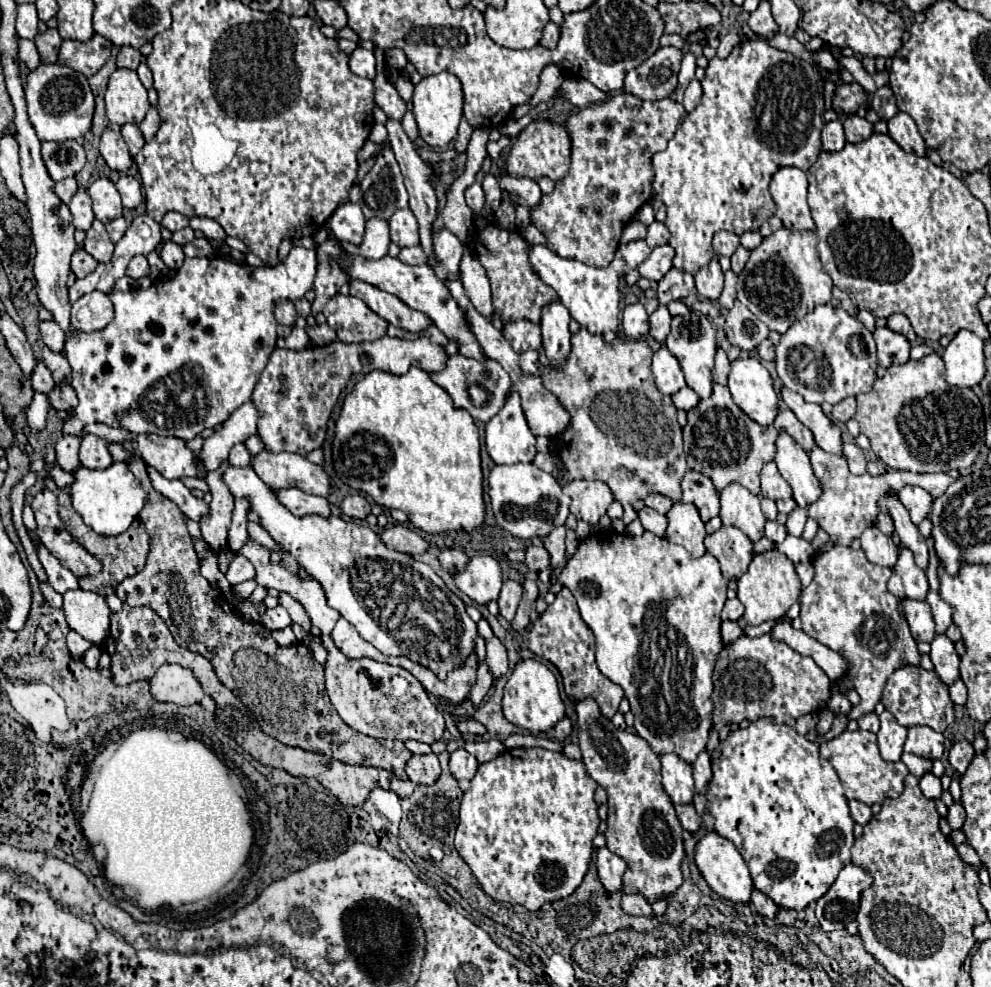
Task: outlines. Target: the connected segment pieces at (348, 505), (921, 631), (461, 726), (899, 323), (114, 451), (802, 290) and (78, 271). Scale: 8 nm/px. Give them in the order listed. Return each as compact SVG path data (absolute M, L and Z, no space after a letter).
M348 495L340 505L342 513L352 519L366 519L370 515L370 503L362 495Z
M904 599L902 601L902 609L904 609L904 617L906 617L908 625L910 625L910 631L912 631L914 639L930 643L936 637L930 605L926 601Z
M464 719L464 721L458 721L456 723L456 727L458 727L458 731L462 733L462 735L476 735L476 737L480 737L480 735L484 735L484 725L482 723L476 723L474 719Z
M896 313L896 315L888 317L888 327L890 327L892 331L896 331L896 333L904 335L910 343L914 343L914 341L916 341L916 333L914 333L914 329L912 329L912 325L910 325L910 321L908 321L908 317L906 317L906 315Z
M116 441L108 443L108 451L110 451L110 455L112 455L114 461L124 461L124 463L128 463L128 459L136 457L132 451L128 451L122 443L116 443Z
M780 229L750 253L744 271L738 275L738 301L770 329L784 333L816 305L828 303L832 299L832 287L832 279L822 271L816 235L812 231Z
M76 251L72 255L72 271L76 277L90 275L96 267L98 267L98 261L92 259L92 255L88 255L86 251Z

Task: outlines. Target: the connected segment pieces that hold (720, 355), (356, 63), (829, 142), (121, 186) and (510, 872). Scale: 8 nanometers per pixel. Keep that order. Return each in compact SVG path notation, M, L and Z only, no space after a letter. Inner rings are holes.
M722 349L716 353L716 367L714 367L714 381L720 385L726 385L728 381L728 371L730 371L730 361Z
M354 49L352 55L348 57L348 67L354 75L358 77L368 77L368 79L374 79L376 75L376 57L372 51L368 49Z
M836 119L836 121L830 121L824 125L822 129L822 147L824 151L840 151L846 143L846 137L844 137L844 129L842 129L842 121Z
M122 175L116 183L116 189L122 195L122 203L126 209L136 209L142 203L142 187L134 177Z
M540 747L508 749L502 755L498 755L496 759L482 763L478 767L474 779L470 781L470 789L464 793L464 797L460 801L458 827L456 827L456 837L454 837L456 851L468 863L470 871L474 873L474 877L478 879L478 883L482 885L486 895L490 895L494 901L506 901L510 905L522 905L528 911L538 911L544 903L552 903L552 901L558 901L558 899L572 895L588 871L588 863L592 857L592 839L596 837L596 829L600 825L600 819L596 813L598 805L594 803L594 791L596 791L596 781L586 773L586 767L582 761L574 761L574 759L568 759L564 753L554 753L554 751L546 751Z

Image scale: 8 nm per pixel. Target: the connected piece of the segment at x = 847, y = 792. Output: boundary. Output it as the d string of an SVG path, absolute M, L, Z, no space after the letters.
M844 731L838 737L820 743L820 755L832 763L836 769L842 787L844 787L844 797L846 799L856 799L866 805L882 803L888 797L898 797L904 791L904 779L908 775L908 767L898 761L898 763L886 763L880 759L880 751L876 747L876 735L870 731Z

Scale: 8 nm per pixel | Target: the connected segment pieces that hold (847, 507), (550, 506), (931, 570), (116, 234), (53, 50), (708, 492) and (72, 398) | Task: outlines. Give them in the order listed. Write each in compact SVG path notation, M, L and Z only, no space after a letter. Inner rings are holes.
M814 447L814 451L810 451L810 463L814 469L814 475L822 483L824 495L814 505L808 507L808 517L816 519L818 525L830 535L830 539L840 545L850 545L852 539L860 537L864 529L868 529L876 523L876 515L880 513L878 499L882 495L886 495L888 489L902 489L904 485L918 485L918 487L926 489L932 497L940 497L946 491L946 487L954 481L946 473L918 475L918 473L894 471L894 469L888 469L888 473L880 475L880 477L872 477L868 473L856 477L848 471L848 463L844 457L830 455L830 453L822 451L820 447Z
M534 463L496 465L490 471L490 501L496 523L520 539L546 537L552 529L564 525L570 513L570 499L562 493L562 485Z
M928 537L928 545L930 545L930 565L926 569L926 575L928 575L928 583L930 583L930 589L932 591L938 591L940 583L938 583L938 561L934 557L934 549L932 549L932 537Z
M120 217L120 219L112 219L108 225L106 225L106 229L108 229L108 235L110 235L110 239L112 239L112 243L118 243L120 239L122 239L122 235L126 233L126 221L124 221L124 217Z
M46 29L44 33L38 33L34 43L36 43L36 49L40 53L42 63L56 63L58 49L60 49L60 43L62 43L56 29Z
M688 471L682 479L682 503L694 503L700 511L702 521L716 517L720 511L720 497L708 477L696 471Z
M56 385L56 387L50 391L48 397L50 397L54 409L58 409L58 411L62 411L62 409L72 411L72 409L76 407L76 403L78 403L76 391L74 391L72 385Z

